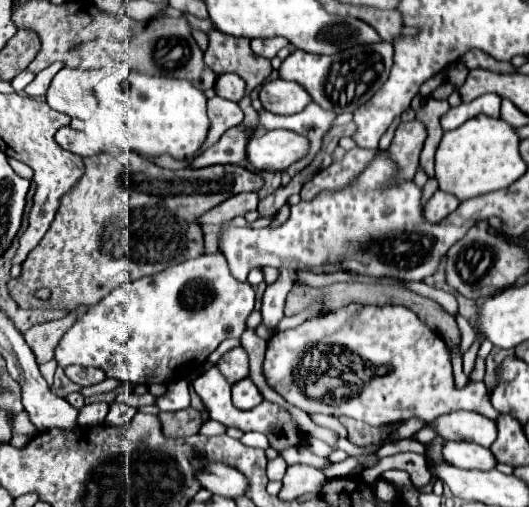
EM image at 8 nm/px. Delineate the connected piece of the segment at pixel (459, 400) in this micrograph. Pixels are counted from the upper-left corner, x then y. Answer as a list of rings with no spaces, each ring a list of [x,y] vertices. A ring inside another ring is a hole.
[[[347,304],[335,312],[319,314],[303,322],[295,330],[277,332],[267,342],[263,376],[271,390],[281,394],[291,406],[301,408],[307,414],[321,412],[333,416],[351,416],[371,426],[383,426],[415,416],[425,422],[433,422],[435,418],[457,410],[479,412],[492,420],[497,420],[499,416],[495,414],[487,398],[483,380],[471,380],[463,388],[455,386],[447,344],[425,322],[421,322],[415,312],[403,306]],[[317,344],[337,344],[357,354],[371,368],[373,374],[363,384],[359,394],[349,396],[349,400],[343,402],[325,404],[323,400],[307,398],[305,390],[295,384],[293,374],[299,368],[301,358],[309,348]]]

